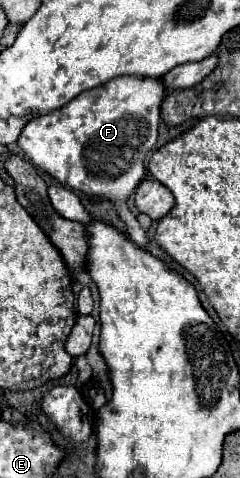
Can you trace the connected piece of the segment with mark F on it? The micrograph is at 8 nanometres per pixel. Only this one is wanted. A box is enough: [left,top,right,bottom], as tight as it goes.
[17,76,165,248]

